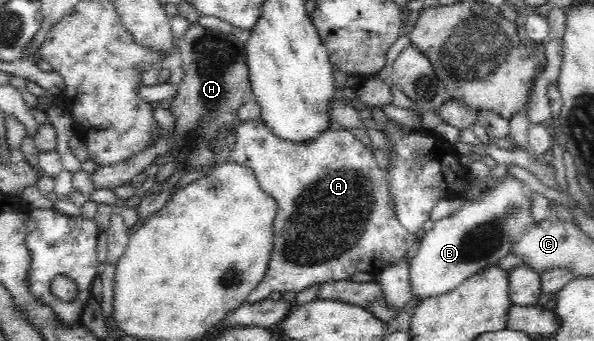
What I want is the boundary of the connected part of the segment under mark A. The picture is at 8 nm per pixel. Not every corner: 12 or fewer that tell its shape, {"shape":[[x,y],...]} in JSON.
{"shape":[[240,124],[227,161],[277,210],[253,304],[375,276],[416,236],[373,152]]}

